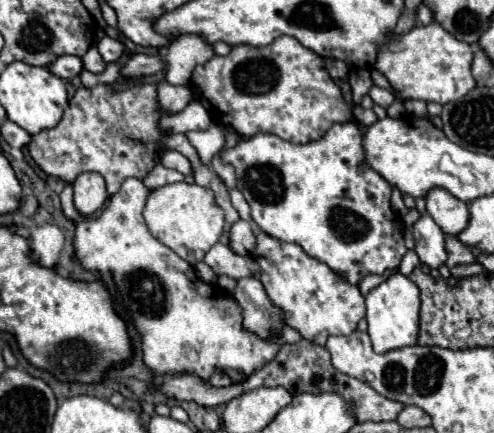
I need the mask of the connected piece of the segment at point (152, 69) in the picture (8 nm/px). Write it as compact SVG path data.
M132 54L128 62L120 68L120 76L124 80L138 78L138 76L152 76L164 68L160 56L146 56L146 54Z

